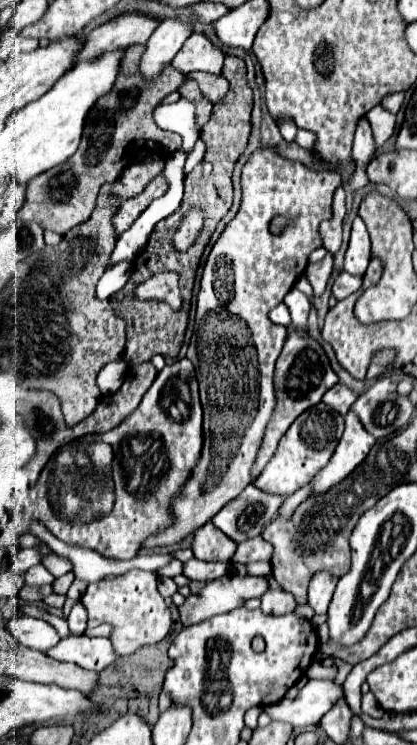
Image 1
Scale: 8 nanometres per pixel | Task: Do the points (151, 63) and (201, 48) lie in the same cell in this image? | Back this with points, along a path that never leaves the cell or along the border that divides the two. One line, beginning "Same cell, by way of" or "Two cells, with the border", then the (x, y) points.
Two cells, with the border (172, 63), (175, 55), (177, 55), (185, 41), (194, 32)

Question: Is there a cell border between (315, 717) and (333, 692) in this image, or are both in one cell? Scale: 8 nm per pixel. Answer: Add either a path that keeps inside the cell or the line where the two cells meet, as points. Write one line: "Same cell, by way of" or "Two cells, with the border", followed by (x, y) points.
Same cell, by way of (321, 702)

